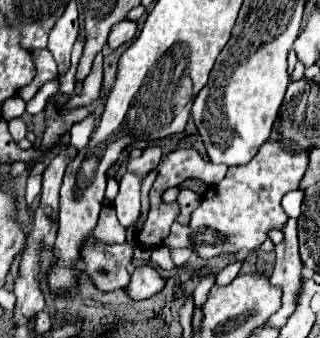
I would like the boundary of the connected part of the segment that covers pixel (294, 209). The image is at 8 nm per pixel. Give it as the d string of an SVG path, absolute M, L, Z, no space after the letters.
M292 190L282 198L282 208L290 218L298 218L302 202L304 202L304 190Z

